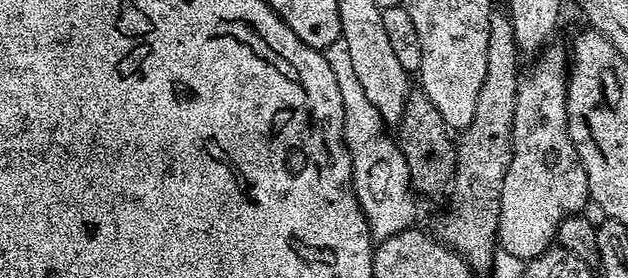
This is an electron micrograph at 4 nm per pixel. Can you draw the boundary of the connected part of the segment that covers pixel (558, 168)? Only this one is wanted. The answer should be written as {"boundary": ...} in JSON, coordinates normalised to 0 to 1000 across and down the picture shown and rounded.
{"boundary":[[[876,158],[854,198],[849,241],[842,255],[828,270],[823,299],[823,342],[820,345],[820,432],[817,435],[817,572],[807,604],[807,633],[801,633],[801,676],[798,680],[798,730],[795,734],[795,806],[791,809],[791,863],[796,896],[814,906],[814,921],[826,921],[833,932],[858,928],[865,903],[876,896],[882,881],[890,806],[896,806],[901,784],[912,770],[927,766],[939,737],[938,665],[935,662],[935,619],[928,619],[928,590],[916,547],[916,518],[909,518],[906,500],[906,464],[903,460],[903,317],[906,284],[903,277],[903,180],[885,158]]]}

